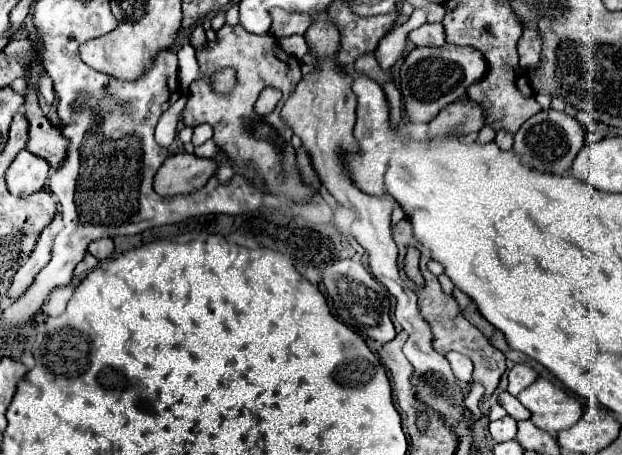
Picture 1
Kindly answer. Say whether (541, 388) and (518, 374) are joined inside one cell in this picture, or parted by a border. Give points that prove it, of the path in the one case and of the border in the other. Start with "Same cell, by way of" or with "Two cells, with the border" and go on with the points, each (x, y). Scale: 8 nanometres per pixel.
Two cells, with the border (517, 396), (524, 389), (526, 389), (526, 387), (532, 385), (532, 383), (534, 383), (534, 381), (536, 381), (536, 379), (539, 376)

